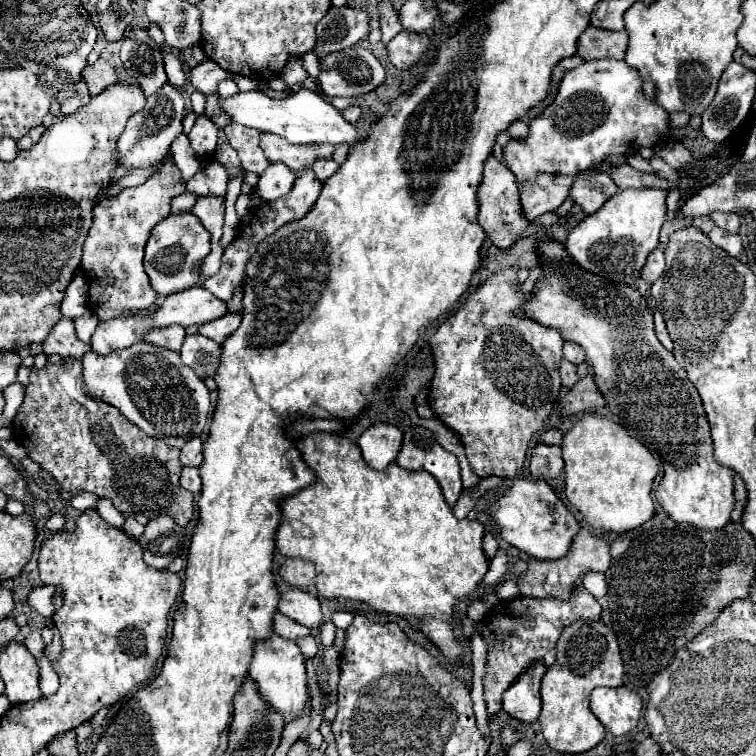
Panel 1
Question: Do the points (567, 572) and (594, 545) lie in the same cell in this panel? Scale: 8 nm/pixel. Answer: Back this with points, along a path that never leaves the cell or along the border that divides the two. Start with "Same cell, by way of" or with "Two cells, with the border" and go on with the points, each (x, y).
Same cell, by way of (582, 560)

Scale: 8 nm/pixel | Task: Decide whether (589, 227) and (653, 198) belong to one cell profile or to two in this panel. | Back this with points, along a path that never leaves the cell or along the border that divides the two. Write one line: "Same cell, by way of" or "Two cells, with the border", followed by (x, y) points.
Same cell, by way of (624, 206)

